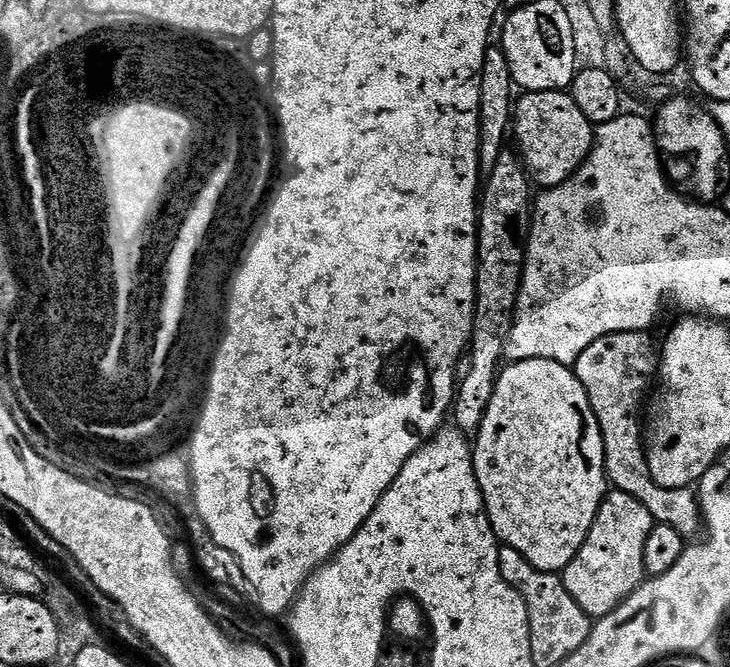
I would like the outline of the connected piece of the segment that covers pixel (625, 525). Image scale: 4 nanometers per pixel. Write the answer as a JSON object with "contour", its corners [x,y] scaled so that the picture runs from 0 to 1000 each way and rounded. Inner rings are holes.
{"contour":[[[842,735],[834,736],[833,742],[827,745],[825,759],[819,765],[819,777],[814,777],[814,789],[808,789],[808,801],[803,807],[797,825],[792,825],[792,831],[781,843],[781,849],[770,859],[775,885],[781,885],[786,903],[792,903],[792,909],[797,909],[797,915],[805,924],[821,927],[836,921],[859,894],[868,891],[873,879],[882,874],[885,868],[882,853],[885,813],[890,807],[895,787],[896,781],[890,765],[885,765],[885,759],[879,759],[879,753],[874,753],[874,747]]]}

